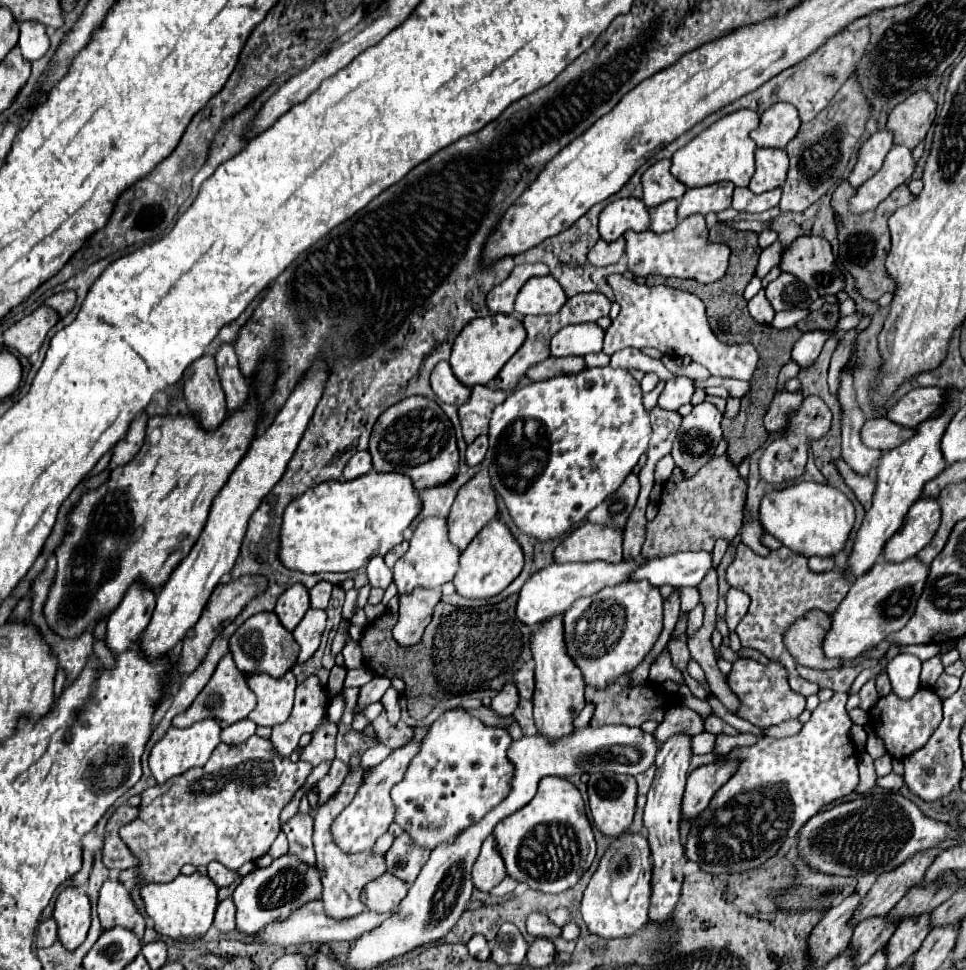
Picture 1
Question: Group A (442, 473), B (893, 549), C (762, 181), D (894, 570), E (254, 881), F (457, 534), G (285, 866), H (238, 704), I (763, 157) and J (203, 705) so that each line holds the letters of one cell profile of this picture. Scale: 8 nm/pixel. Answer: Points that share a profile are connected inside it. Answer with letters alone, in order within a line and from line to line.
A
B
C I
D
E G
F
H J

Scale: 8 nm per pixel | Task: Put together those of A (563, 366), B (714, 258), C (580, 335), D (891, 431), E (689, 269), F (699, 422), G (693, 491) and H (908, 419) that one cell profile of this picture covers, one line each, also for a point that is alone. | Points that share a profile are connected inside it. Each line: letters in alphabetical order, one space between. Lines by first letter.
A
B E
C
D
F
G
H

